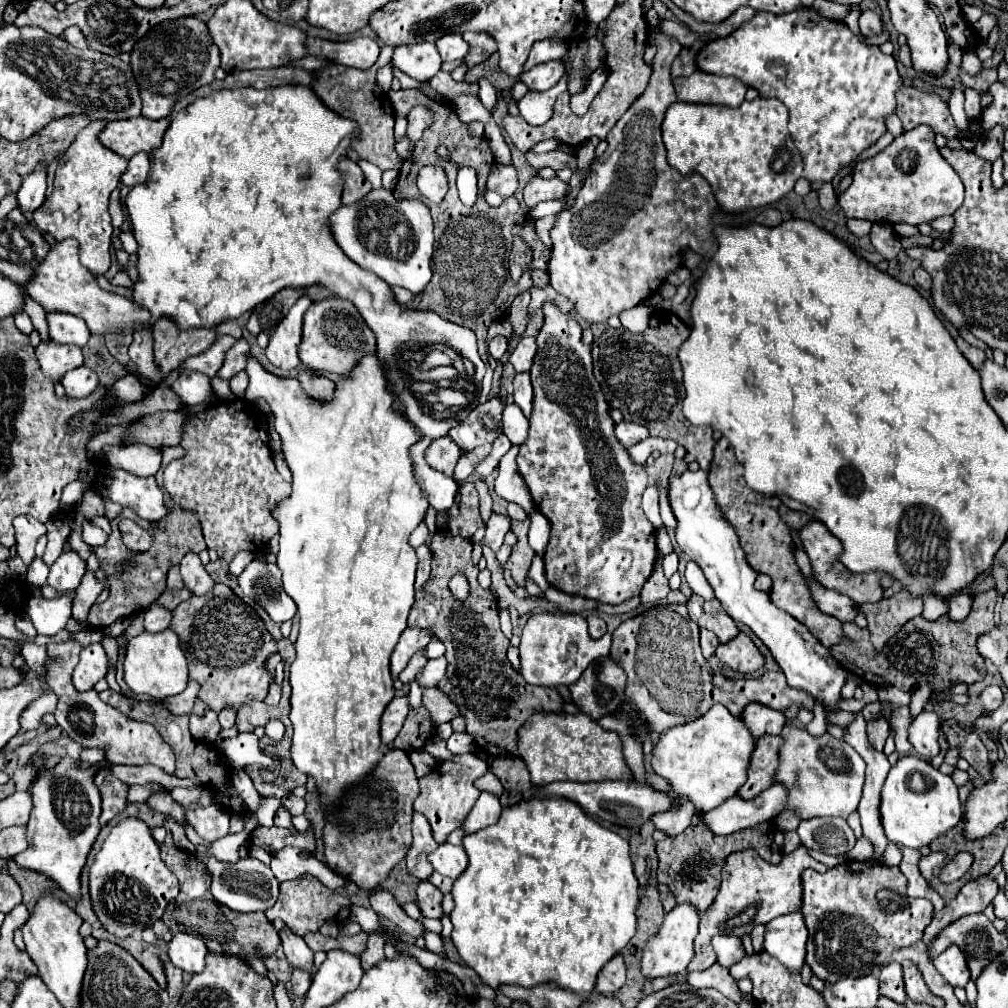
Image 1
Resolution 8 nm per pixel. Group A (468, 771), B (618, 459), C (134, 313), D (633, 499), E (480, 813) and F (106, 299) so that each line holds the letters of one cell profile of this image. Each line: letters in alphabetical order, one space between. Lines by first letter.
A
B D
C F
E

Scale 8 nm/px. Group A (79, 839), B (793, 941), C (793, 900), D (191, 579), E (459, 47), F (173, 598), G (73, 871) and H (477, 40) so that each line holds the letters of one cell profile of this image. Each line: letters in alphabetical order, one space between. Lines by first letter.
A G
B
C
D
E
F
H

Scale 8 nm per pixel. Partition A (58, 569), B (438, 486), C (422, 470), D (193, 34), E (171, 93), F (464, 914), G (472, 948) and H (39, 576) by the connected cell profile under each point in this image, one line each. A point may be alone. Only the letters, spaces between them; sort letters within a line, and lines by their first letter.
A
B C
D E
F G
H

